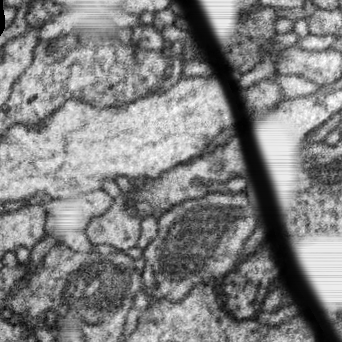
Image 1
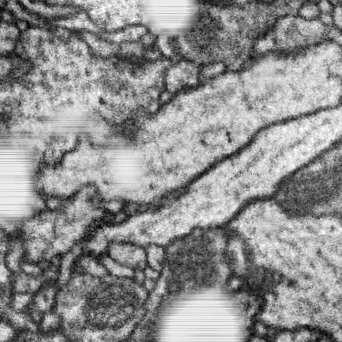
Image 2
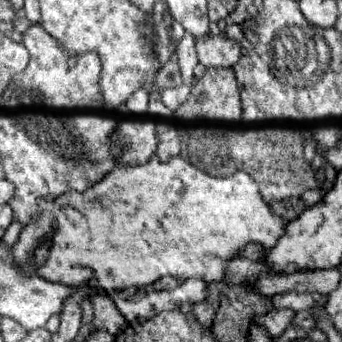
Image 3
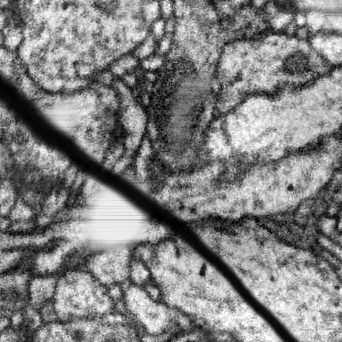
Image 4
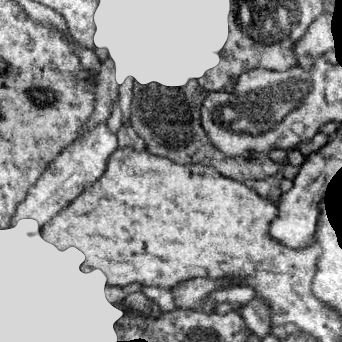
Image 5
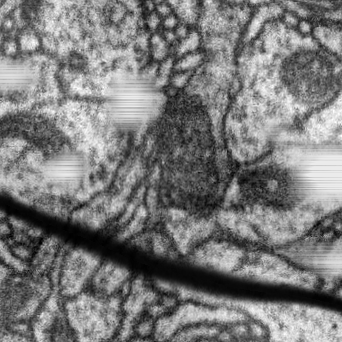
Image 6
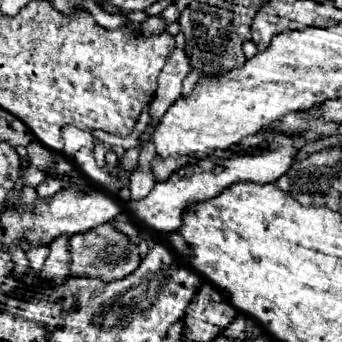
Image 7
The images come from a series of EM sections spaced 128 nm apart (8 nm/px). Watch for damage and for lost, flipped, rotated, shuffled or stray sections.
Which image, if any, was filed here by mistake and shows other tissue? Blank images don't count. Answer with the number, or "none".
none

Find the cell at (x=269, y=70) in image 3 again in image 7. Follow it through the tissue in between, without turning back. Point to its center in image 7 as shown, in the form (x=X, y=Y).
(x=286, y=13)

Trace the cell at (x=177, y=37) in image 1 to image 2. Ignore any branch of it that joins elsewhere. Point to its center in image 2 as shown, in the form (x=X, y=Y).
(x=32, y=5)

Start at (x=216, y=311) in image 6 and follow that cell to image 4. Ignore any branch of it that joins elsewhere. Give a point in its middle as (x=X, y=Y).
(x=156, y=316)

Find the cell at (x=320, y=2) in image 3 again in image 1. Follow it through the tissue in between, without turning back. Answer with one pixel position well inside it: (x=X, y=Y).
(x=323, y=22)

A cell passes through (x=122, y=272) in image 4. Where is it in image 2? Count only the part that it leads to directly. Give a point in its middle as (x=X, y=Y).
(x=134, y=256)

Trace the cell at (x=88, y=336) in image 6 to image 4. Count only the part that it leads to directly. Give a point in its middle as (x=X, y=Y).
(x=77, y=294)

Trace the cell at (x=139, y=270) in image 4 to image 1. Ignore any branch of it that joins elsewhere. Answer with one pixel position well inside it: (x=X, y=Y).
(x=150, y=225)

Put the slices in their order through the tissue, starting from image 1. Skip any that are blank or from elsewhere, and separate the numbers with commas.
1, 2, 7, 4, 6, 5, 3

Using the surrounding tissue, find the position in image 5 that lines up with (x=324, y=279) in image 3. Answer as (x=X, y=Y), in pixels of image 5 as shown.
(x=299, y=267)

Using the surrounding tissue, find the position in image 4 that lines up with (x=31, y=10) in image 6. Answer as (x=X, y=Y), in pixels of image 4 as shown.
(x=20, y=2)

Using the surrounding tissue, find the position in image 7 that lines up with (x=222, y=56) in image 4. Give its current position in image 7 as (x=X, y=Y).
(x=253, y=8)

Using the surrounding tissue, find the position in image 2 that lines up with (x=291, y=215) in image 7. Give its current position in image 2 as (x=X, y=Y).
(x=306, y=220)

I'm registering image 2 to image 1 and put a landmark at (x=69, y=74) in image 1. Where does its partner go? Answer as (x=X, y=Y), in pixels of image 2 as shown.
(x=71, y=92)

